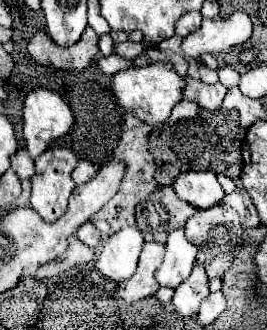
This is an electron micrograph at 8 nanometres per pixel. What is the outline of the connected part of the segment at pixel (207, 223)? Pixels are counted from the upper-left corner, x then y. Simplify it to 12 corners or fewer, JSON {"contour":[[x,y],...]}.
{"contour":[[225,203],[199,209],[185,237],[209,279],[243,245],[239,215]]}

